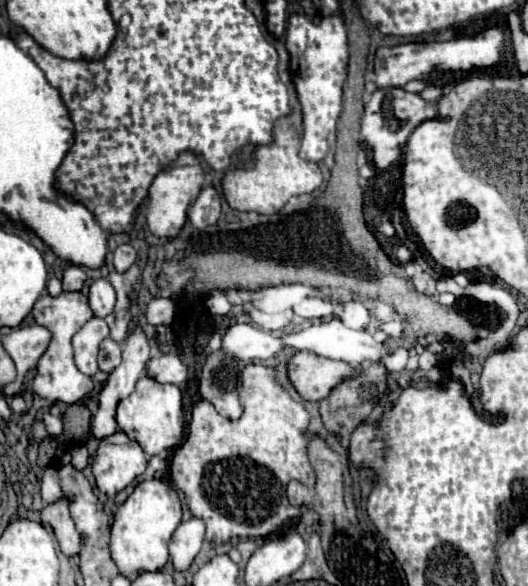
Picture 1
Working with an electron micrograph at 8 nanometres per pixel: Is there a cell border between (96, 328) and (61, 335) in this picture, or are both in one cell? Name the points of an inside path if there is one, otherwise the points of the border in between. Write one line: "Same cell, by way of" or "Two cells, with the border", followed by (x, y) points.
Two cells, with the border (91, 377), (83, 374), (77, 368), (74, 361), (72, 339), (94, 317)

